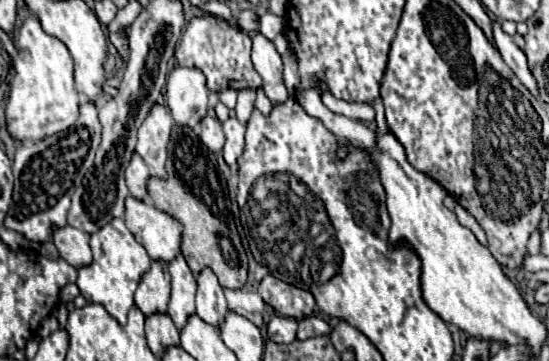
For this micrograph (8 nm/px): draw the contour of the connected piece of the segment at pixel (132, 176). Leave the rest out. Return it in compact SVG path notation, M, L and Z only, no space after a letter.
M135 154L127 172L125 172L125 180L127 180L127 188L131 192L133 198L137 200L145 200L147 198L147 182L149 182L151 174L147 164Z

